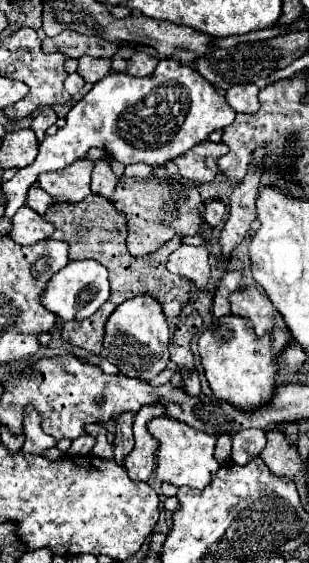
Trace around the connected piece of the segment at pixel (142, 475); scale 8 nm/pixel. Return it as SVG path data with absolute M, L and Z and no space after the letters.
M160 403L146 405L136 413L136 419L134 419L136 445L134 445L132 453L128 453L128 457L122 463L124 469L128 471L128 475L132 475L132 481L148 481L148 477L154 469L154 453L158 449L158 443L148 433L146 423L160 415L164 415L164 407Z

